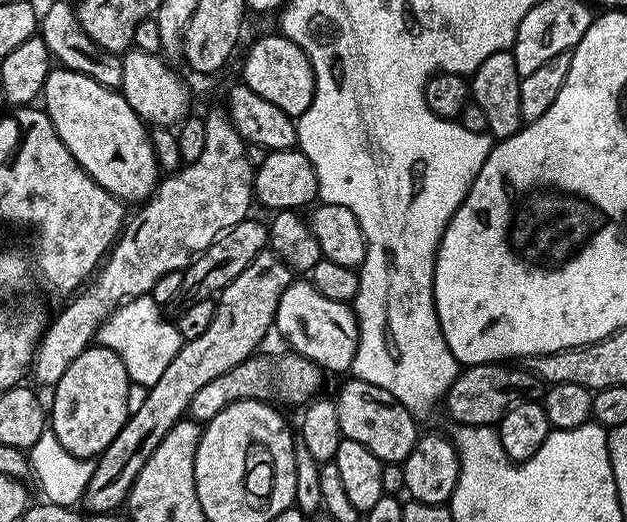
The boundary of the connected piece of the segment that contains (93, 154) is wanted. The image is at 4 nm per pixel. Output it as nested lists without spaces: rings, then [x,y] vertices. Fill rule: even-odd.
[[[53,67],[44,84],[42,108],[70,155],[103,189],[125,203],[140,203],[152,196],[162,170],[156,163],[149,126],[126,103],[123,93],[108,89],[90,75]]]

